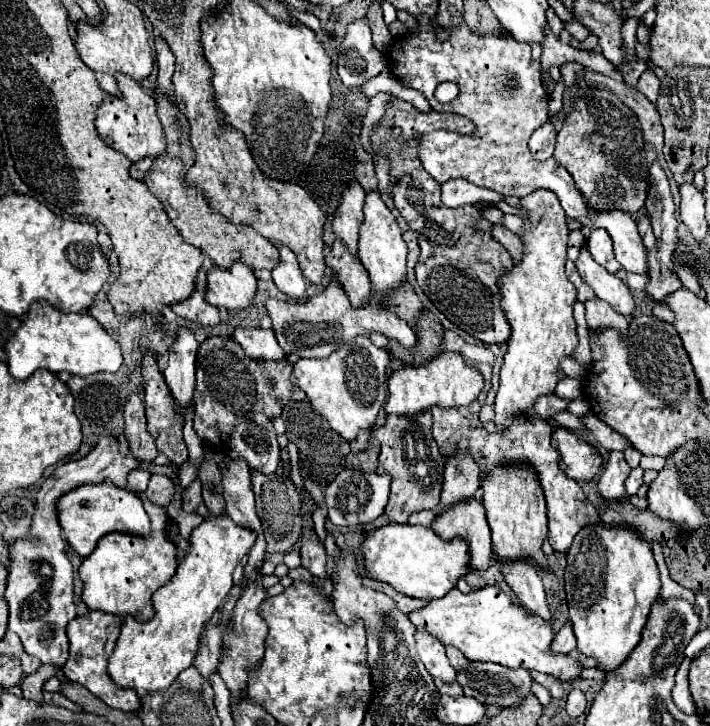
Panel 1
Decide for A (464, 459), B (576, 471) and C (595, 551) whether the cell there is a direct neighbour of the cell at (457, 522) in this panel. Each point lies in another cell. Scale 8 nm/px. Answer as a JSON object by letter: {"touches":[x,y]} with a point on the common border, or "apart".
{"A":{"touches":[456,503]},"B":"apart","C":"apart"}

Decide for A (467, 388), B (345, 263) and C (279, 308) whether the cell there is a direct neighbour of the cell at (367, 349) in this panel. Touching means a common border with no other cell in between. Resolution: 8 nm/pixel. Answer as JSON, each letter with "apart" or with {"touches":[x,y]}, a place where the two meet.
{"A":{"touches":[386,392]},"B":"apart","C":{"touches":[336,349]}}

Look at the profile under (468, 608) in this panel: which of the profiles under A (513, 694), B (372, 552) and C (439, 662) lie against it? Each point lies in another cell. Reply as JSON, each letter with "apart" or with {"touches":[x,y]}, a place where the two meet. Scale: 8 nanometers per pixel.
{"A":{"touches":[500,664]},"B":{"touches":[443,596]},"C":{"touches":[431,633]}}

